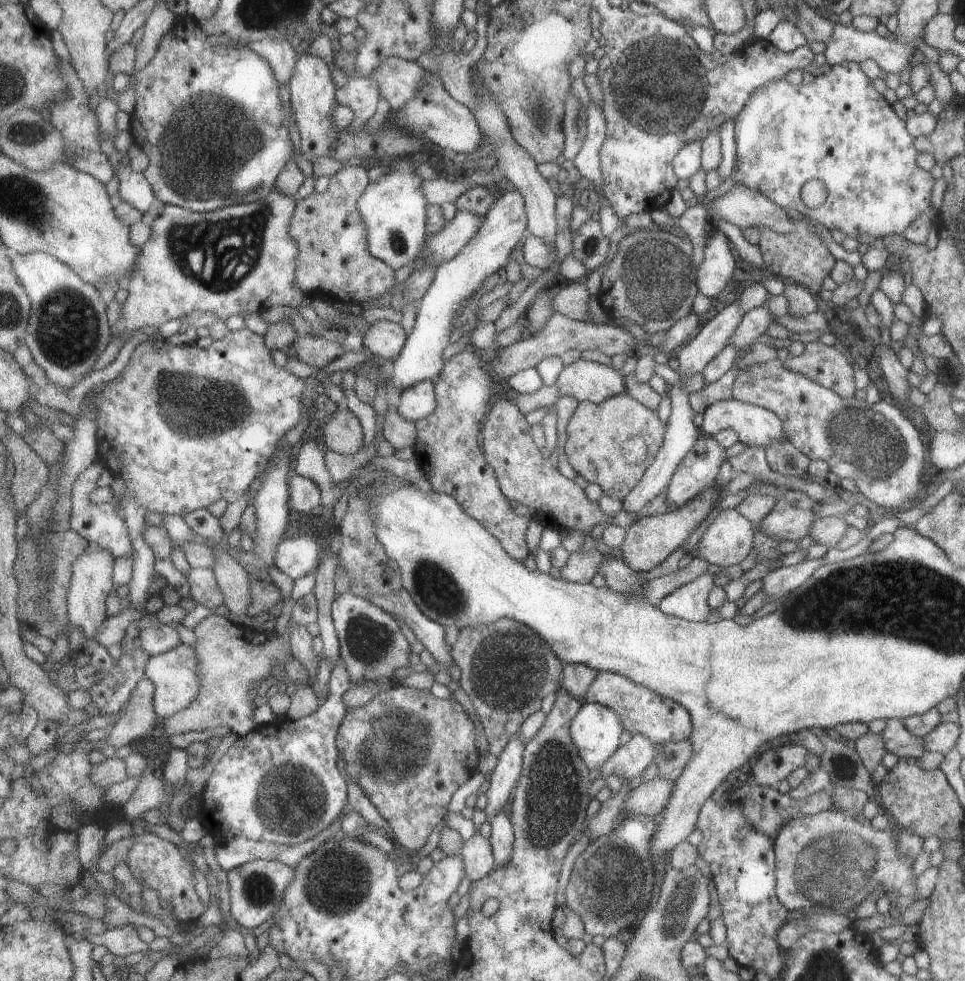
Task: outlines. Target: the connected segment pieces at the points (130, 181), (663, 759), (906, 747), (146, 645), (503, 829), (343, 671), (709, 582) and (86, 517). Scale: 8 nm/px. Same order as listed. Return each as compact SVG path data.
M119 163L116 175L119 180L118 192L123 201L131 203L141 212L147 212L158 204L153 187L143 172L131 170L129 165L122 167Z
M689 739L663 743L656 754L657 776L662 779L676 781L683 774L684 768L691 760L693 749L692 742Z
M901 719L886 720L886 725L879 733L883 740L884 752L891 752L898 758L917 758L923 754L922 737L916 737L907 732Z
M160 624L145 627L135 634L143 650L150 656L155 656L169 649L174 649L182 642L179 631L172 626Z
M509 811L500 812L490 823L492 824L492 833L489 839L494 857L498 864L497 867L503 868L511 860L516 839Z
M341 659L333 669L328 684L328 699L313 714L296 721L280 719L240 735L216 765L210 767L211 775L204 785L197 810L197 817L202 822L201 831L213 836L218 844L227 844L235 837L245 837L293 846L310 841L337 821L349 798L349 784L337 768L337 760L341 757L338 732L349 710L343 704L343 694L353 686L346 662Z
M701 575L689 584L666 596L658 605L669 616L684 618L688 621L703 622L713 611L707 604L709 590L716 585L716 576Z
M97 460L75 481L72 490L72 515L70 528L75 529L81 536L84 536L90 543L97 543L100 547L110 551L114 558L128 556L133 558L134 546L130 537L130 530L121 510L117 510L111 503L94 503L90 501L90 494L98 486L101 474L108 470L106 462Z

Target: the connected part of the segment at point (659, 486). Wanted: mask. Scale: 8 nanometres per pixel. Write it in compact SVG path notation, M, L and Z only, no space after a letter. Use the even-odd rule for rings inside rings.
M681 386L671 387L668 395L671 400L671 414L667 421L666 436L662 449L658 452L655 462L650 466L642 481L622 500L623 509L630 513L639 513L649 503L652 503L659 494L670 485L675 471L679 468L681 461L691 452L699 439L699 427L695 426L695 411L690 403L690 392Z

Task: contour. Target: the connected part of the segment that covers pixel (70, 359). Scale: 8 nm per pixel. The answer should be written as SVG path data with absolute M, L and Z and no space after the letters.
M47 252L15 255L12 262L19 282L26 286L32 300L26 346L51 383L73 389L77 378L81 382L89 374L111 342L108 303L99 298L94 284L86 283L67 263Z

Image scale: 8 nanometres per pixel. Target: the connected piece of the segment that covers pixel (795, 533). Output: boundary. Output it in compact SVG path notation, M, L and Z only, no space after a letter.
M787 489L787 494L776 502L756 530L776 539L798 541L807 535L809 525L817 518L812 511L813 503L803 492Z

